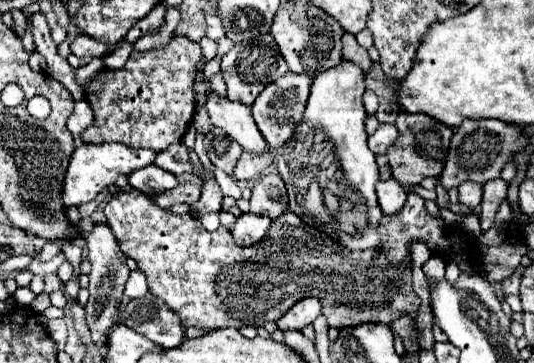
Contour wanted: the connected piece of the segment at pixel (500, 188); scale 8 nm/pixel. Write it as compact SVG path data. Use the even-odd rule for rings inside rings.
M496 178L496 180L484 184L484 196L482 196L480 214L478 214L482 232L486 232L494 226L494 214L496 214L500 202L506 198L506 192L508 192L508 184L502 178Z

